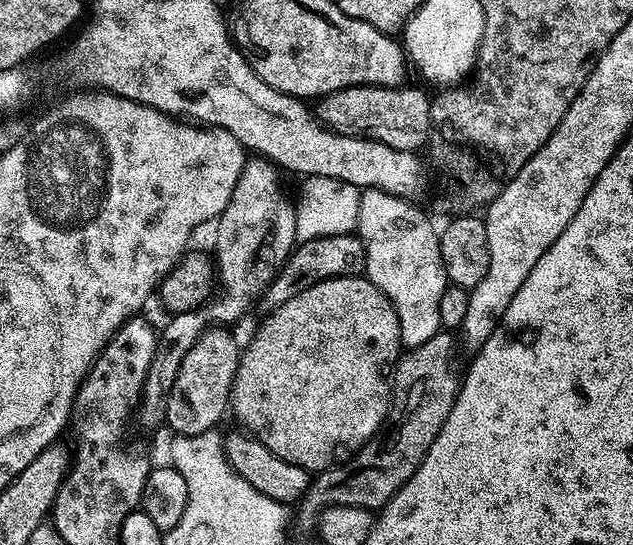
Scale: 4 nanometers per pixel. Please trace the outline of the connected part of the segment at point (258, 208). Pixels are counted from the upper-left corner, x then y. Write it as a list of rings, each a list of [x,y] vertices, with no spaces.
[[[267,159],[252,160],[245,164],[244,173],[236,184],[234,195],[230,199],[226,211],[220,213],[214,225],[214,228],[216,228],[214,265],[218,270],[218,292],[196,309],[169,316],[167,318],[169,321],[165,323],[164,329],[162,325],[159,330],[160,348],[157,350],[156,358],[152,364],[150,381],[153,386],[156,384],[161,391],[172,388],[174,379],[178,375],[178,367],[182,367],[182,359],[186,359],[186,351],[190,351],[190,347],[194,347],[194,343],[198,343],[202,334],[213,326],[232,327],[235,321],[242,320],[251,311],[252,305],[254,309],[262,294],[268,290],[269,283],[275,279],[278,270],[283,267],[284,262],[288,260],[297,244],[297,206],[295,204],[291,205],[283,191],[280,190],[281,170]]]

